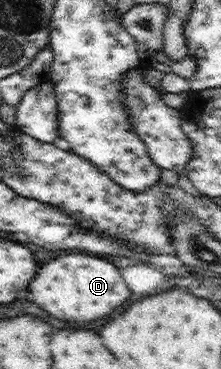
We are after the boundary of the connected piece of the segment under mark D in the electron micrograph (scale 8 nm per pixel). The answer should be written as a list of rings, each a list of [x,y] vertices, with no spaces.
[[[84,253],[64,255],[44,263],[38,275],[32,279],[28,291],[34,295],[34,303],[42,307],[46,313],[50,313],[56,319],[68,319],[68,321],[78,321],[80,317],[82,321],[94,321],[96,317],[106,317],[130,297],[130,291],[122,281],[118,267],[100,257]]]

